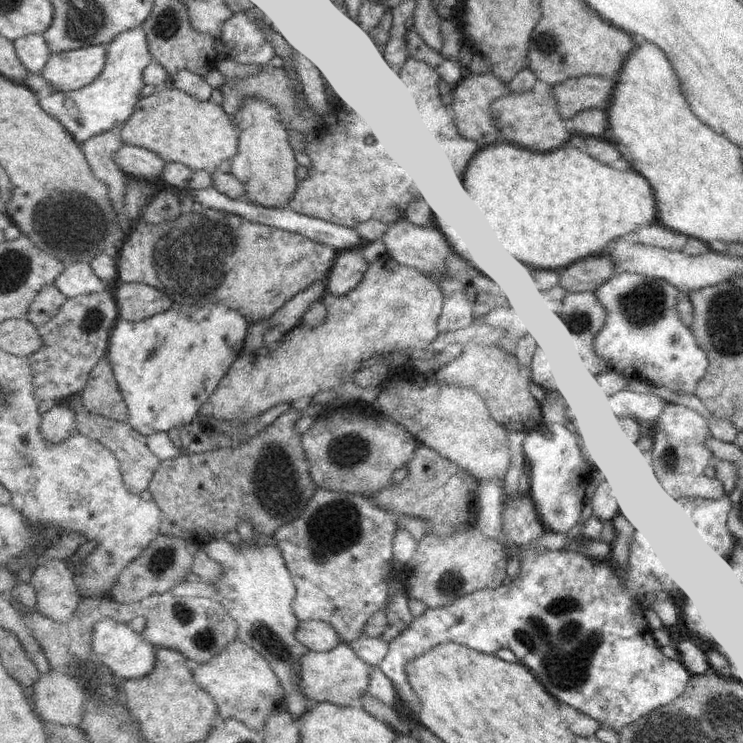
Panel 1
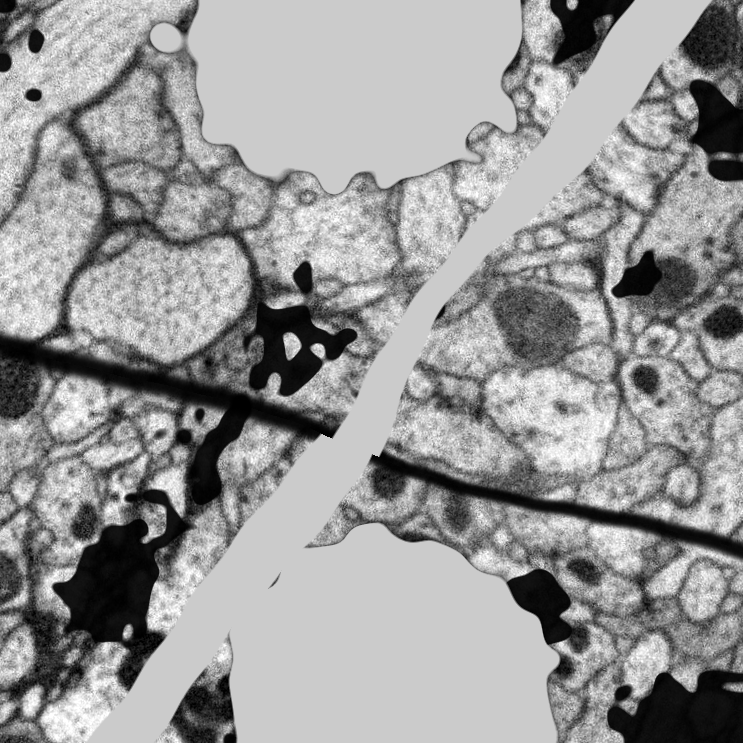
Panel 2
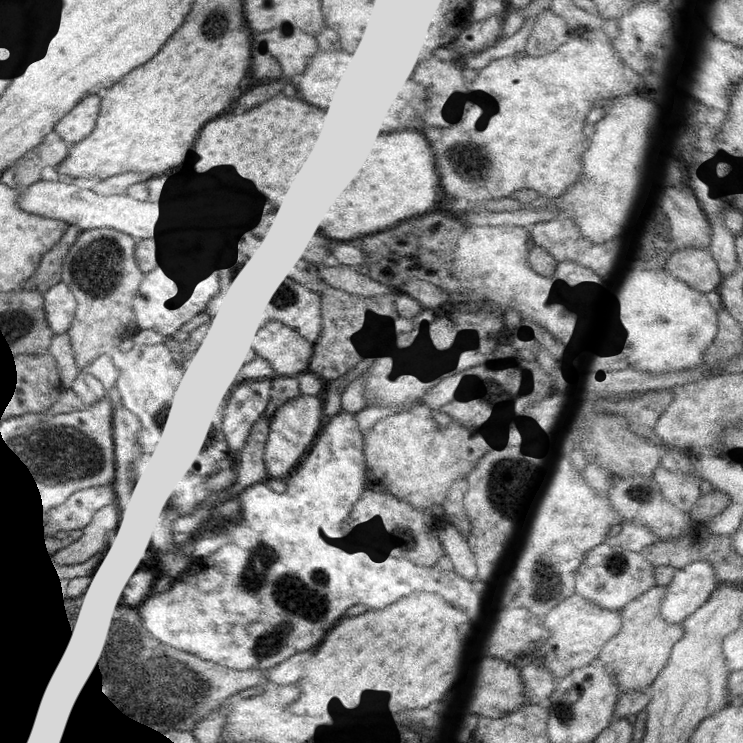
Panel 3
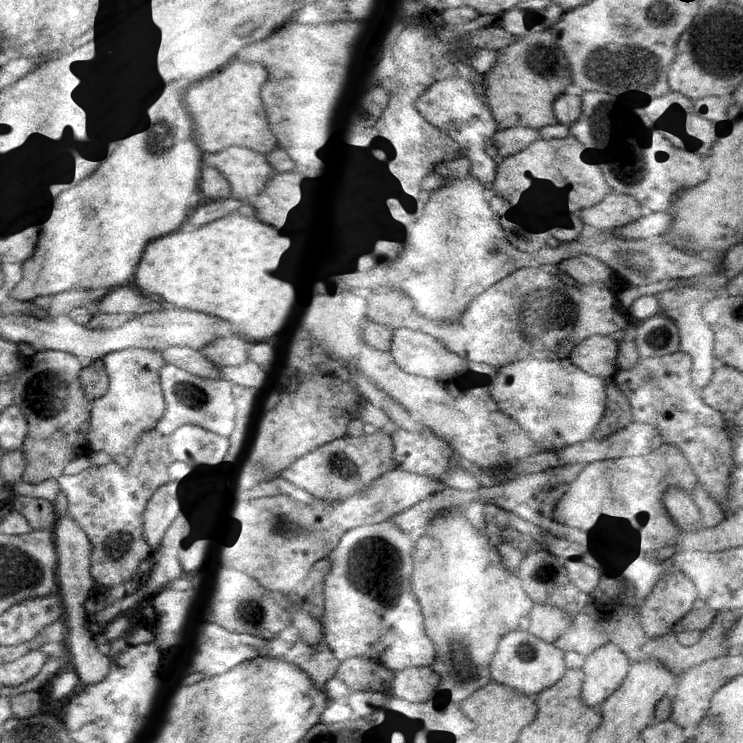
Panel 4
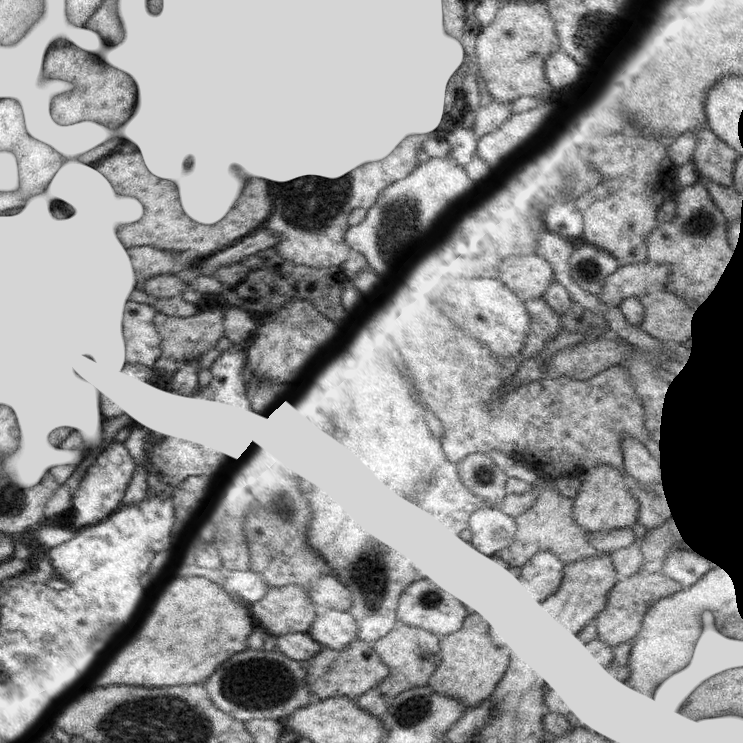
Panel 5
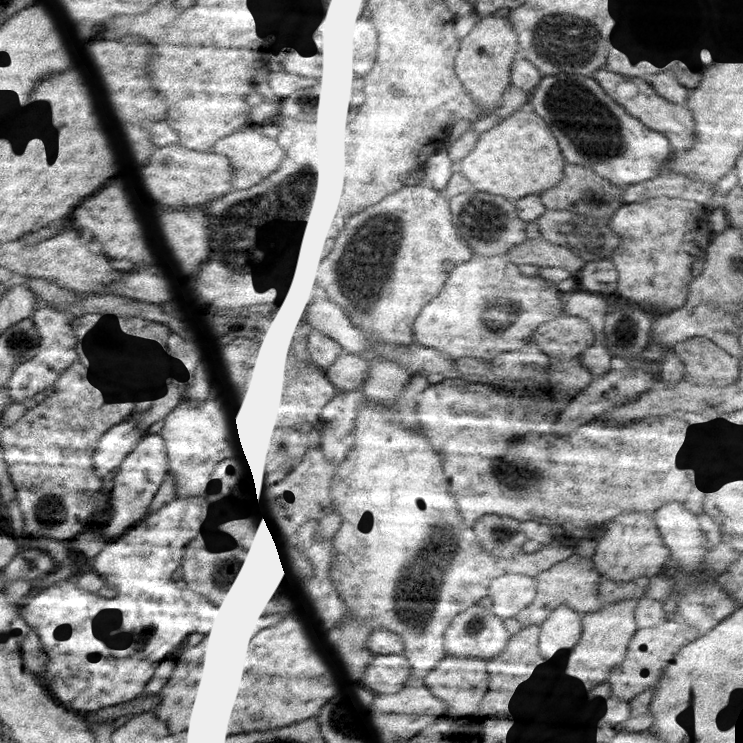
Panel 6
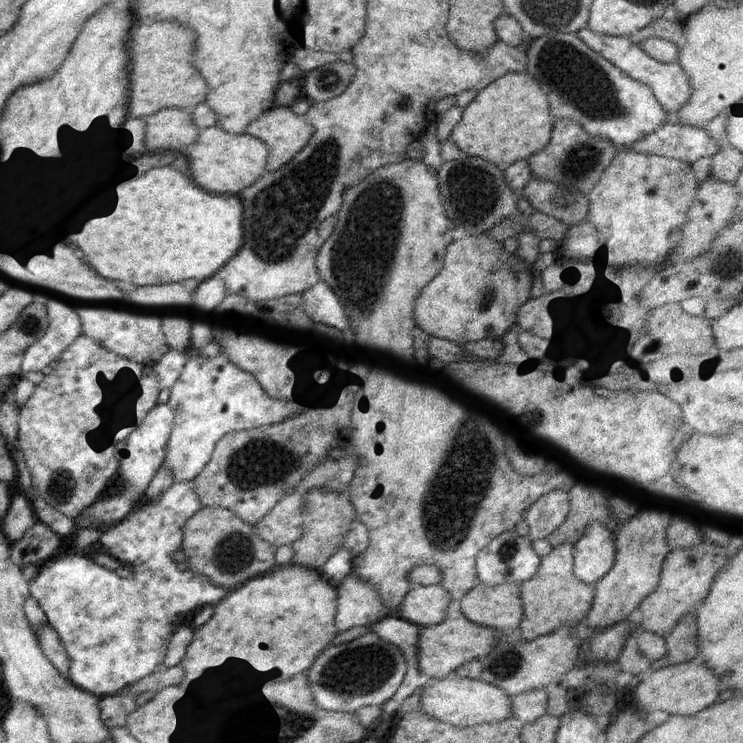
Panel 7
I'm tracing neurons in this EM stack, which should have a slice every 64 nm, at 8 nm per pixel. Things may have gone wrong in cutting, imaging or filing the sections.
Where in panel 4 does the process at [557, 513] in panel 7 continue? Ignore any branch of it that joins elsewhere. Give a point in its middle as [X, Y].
[548, 622]

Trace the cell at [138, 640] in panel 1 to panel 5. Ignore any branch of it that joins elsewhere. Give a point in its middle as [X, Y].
[544, 573]

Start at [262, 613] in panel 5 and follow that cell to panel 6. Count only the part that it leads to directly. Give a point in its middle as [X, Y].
[406, 562]

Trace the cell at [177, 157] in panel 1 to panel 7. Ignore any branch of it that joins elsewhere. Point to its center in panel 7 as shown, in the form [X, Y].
[512, 119]

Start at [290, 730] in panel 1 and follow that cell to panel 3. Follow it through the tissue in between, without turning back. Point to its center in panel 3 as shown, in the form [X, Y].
[539, 681]

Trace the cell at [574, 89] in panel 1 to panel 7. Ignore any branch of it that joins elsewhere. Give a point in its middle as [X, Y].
[175, 130]

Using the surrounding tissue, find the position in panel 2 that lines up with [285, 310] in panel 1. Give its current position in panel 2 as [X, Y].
[441, 376]

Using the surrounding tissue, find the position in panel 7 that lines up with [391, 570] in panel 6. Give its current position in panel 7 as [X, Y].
[421, 501]

